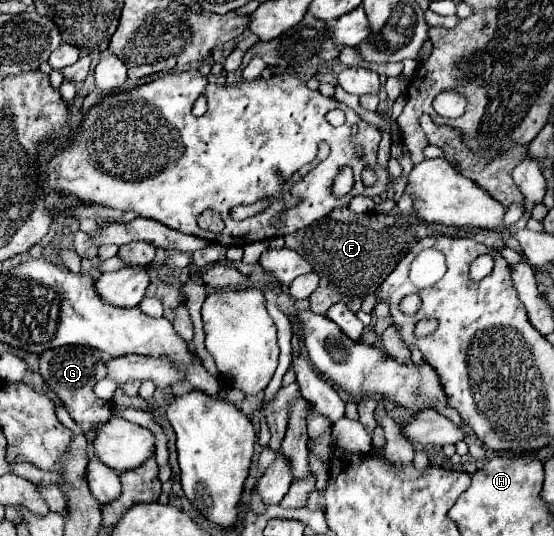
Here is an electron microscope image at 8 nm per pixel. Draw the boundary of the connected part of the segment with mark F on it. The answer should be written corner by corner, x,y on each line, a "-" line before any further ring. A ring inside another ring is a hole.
335,208
329,218
321,218
319,222
313,222
307,228
287,234
285,246
295,250
297,254
301,254
303,258
307,258
307,262
311,262
311,266
315,268
313,272
319,274
319,278
321,278
319,288
309,296
311,310
315,314
325,314
329,310
329,306
333,306
337,302
347,304
347,308
351,312
359,312
363,298
377,292
377,288
387,278
387,274
391,274
391,270
397,266
399,258
403,258
403,254
407,254
407,250
411,250
411,246
415,246
415,242
419,242
423,236
471,236
473,240
477,240
489,248
495,248
495,250
505,248
501,234
495,230
467,230
467,228
457,228
457,226
427,224
425,220
419,220
413,214
381,214
381,212
355,214
349,208

